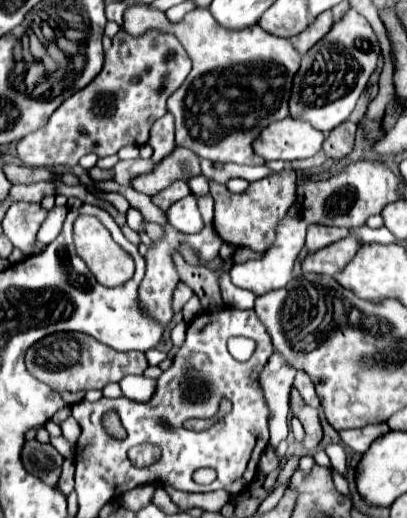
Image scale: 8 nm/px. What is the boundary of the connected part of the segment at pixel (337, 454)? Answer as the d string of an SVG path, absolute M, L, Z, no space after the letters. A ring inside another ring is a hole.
M329 443L329 445L325 447L325 453L327 453L327 457L331 459L331 465L333 465L339 473L345 475L345 451L343 451L343 447L337 445L337 443Z

